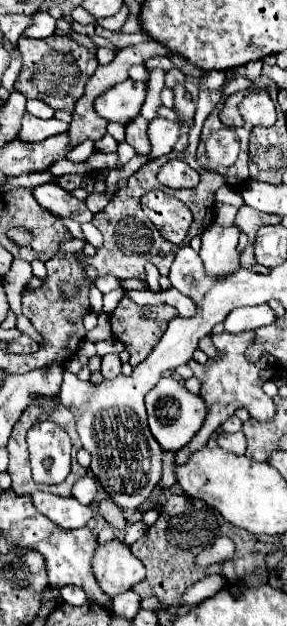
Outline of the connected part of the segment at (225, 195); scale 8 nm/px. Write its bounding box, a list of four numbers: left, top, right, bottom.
[215,185,245,209]

